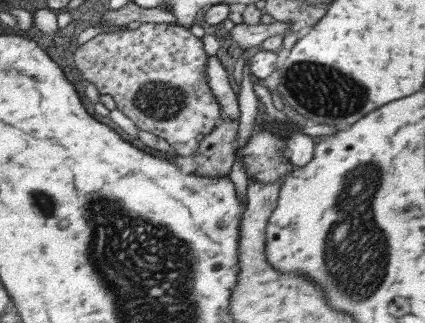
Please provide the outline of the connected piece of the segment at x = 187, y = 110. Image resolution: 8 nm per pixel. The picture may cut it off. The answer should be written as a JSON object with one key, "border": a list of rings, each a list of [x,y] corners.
{"border":[[[142,23],[136,29],[120,29],[116,33],[111,33],[108,29],[103,33],[99,33],[90,41],[79,46],[73,51],[74,61],[76,62],[77,69],[80,71],[84,81],[88,81],[96,86],[99,94],[108,94],[112,97],[113,101],[118,106],[118,110],[124,113],[141,131],[147,131],[153,135],[163,138],[174,150],[177,156],[183,159],[186,156],[193,157],[198,148],[202,144],[202,140],[206,136],[211,135],[218,124],[221,122],[221,104],[217,101],[217,97],[211,91],[211,86],[207,80],[208,58],[207,52],[203,50],[203,42],[201,37],[193,36],[191,30],[180,24],[163,24],[163,23]]]}

